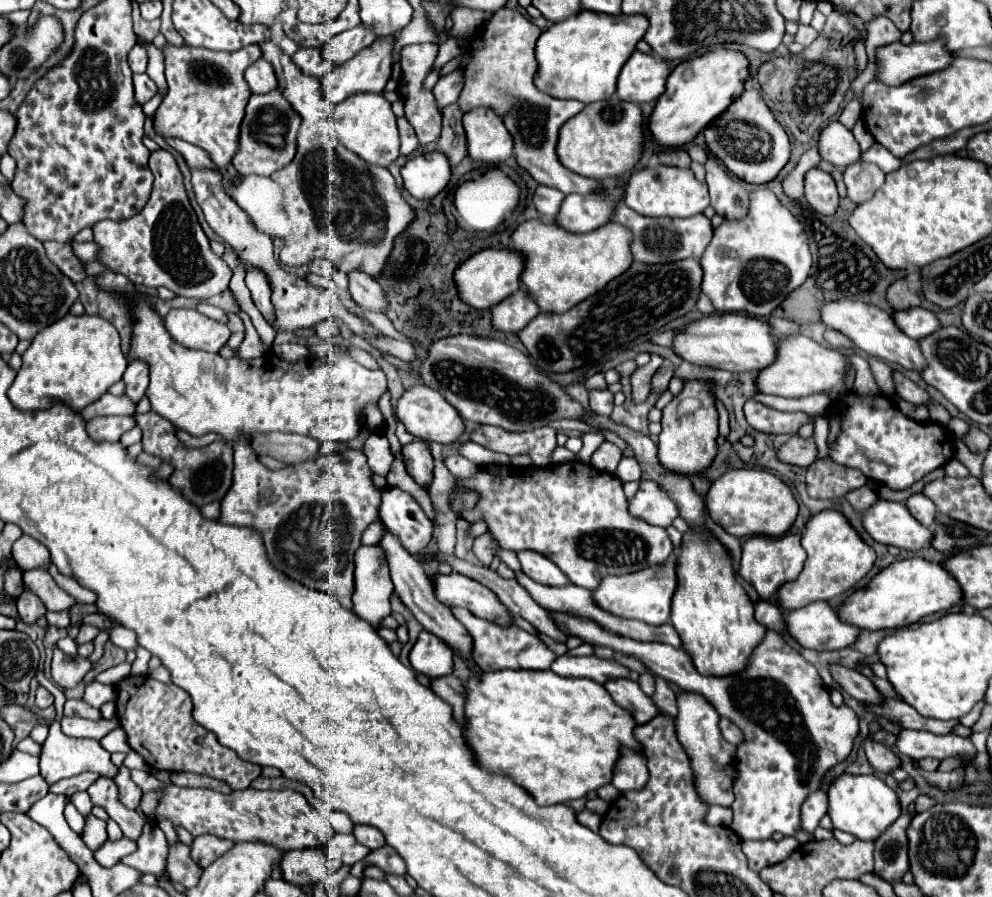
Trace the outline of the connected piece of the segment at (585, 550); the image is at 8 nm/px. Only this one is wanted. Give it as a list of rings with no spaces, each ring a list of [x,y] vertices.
[[[578,460],[554,464],[550,468],[534,466],[482,466],[474,478],[462,478],[458,484],[480,492],[476,510],[464,512],[470,524],[478,518],[488,522],[504,550],[534,550],[550,558],[572,584],[594,590],[608,574],[628,574],[648,566],[668,562],[674,546],[666,528],[652,526],[628,510],[622,482],[610,474],[582,464]]]

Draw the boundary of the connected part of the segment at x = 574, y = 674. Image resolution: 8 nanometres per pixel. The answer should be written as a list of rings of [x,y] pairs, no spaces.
[[[560,656],[550,666],[552,672],[564,678],[590,678],[598,684],[604,684],[606,680],[628,676],[628,668],[620,666],[614,660],[602,660],[598,656],[586,656],[586,658],[574,658],[574,656]]]

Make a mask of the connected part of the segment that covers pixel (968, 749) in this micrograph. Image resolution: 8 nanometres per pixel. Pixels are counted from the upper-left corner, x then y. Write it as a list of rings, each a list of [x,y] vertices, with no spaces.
[[[902,730],[896,746],[902,754],[910,756],[912,760],[920,758],[938,758],[944,760],[948,756],[962,756],[970,760],[976,754],[974,744],[970,738],[962,738],[956,734],[946,734],[946,736],[936,736],[932,732],[922,732],[922,730]]]

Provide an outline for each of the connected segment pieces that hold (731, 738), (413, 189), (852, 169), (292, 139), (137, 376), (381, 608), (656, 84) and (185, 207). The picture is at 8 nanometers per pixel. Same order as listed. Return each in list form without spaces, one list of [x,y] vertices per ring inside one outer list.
[[[720,718],[720,732],[722,732],[722,736],[724,736],[730,744],[738,744],[738,742],[742,742],[740,728],[736,728],[728,718]]]
[[[440,152],[412,158],[400,170],[404,188],[418,200],[432,200],[450,180],[450,164]]]
[[[854,162],[844,168],[844,184],[848,188],[848,198],[856,204],[862,204],[870,200],[884,184],[884,172],[876,164]]]
[[[278,88],[266,94],[252,94],[244,108],[244,120],[240,124],[240,136],[238,136],[240,148],[232,158],[234,168],[240,174],[270,176],[272,172],[288,166],[288,162],[292,162],[296,154],[298,126],[300,126],[300,114],[292,110],[290,102],[280,94]]]
[[[144,360],[130,362],[126,372],[124,372],[126,394],[132,396],[134,402],[138,402],[144,396],[146,388],[148,388],[148,380],[150,380],[150,366]]]
[[[360,546],[356,550],[354,564],[356,590],[352,596],[352,610],[378,628],[380,620],[390,614],[390,594],[394,592],[382,546]]]
[[[634,52],[624,64],[616,96],[624,102],[652,102],[666,90],[666,78],[670,74],[670,66],[664,60],[656,60],[650,54]]]
[[[160,148],[150,154],[150,168],[154,174],[154,186],[144,208],[132,218],[100,220],[92,226],[94,240],[102,246],[100,262],[118,274],[124,274],[136,286],[166,286],[178,296],[198,300],[224,292],[230,282],[230,268],[210,250],[208,238],[194,208],[190,206],[184,176],[176,164],[176,158],[168,150]]]

